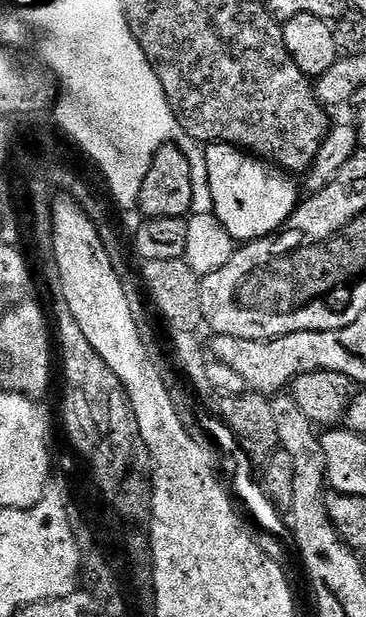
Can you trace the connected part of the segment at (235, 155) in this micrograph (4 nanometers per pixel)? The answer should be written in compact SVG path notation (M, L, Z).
M211 144L206 147L207 171L209 172L209 184L207 188L212 190L215 204L214 215L221 220L221 224L229 232L229 236L239 244L258 242L259 239L270 238L288 221L297 207L299 190L294 186L292 179L286 173L272 167L271 163L254 157L237 146L224 146Z

